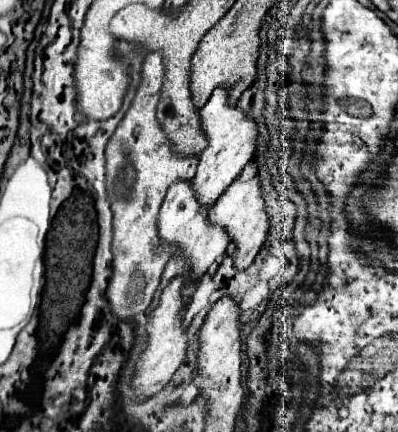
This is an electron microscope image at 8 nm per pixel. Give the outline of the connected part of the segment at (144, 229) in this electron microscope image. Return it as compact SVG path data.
M149 53L141 67L141 83L135 91L135 97L105 147L105 189L113 211L113 275L109 279L105 297L113 317L121 321L147 311L151 305L153 293L159 287L161 271L173 255L171 245L157 241L157 209L161 207L167 189L177 181L191 179L197 169L197 157L177 157L169 145L169 139L157 125L155 107L159 101L161 85L161 55Z

